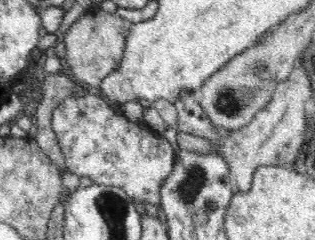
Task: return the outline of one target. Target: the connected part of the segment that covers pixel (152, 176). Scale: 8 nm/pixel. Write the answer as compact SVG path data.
M95 95L69 97L53 109L51 125L65 157L65 167L79 177L89 177L97 185L119 187L163 219L163 187L175 169L175 151L147 125L133 125L123 113L111 113L103 99Z

